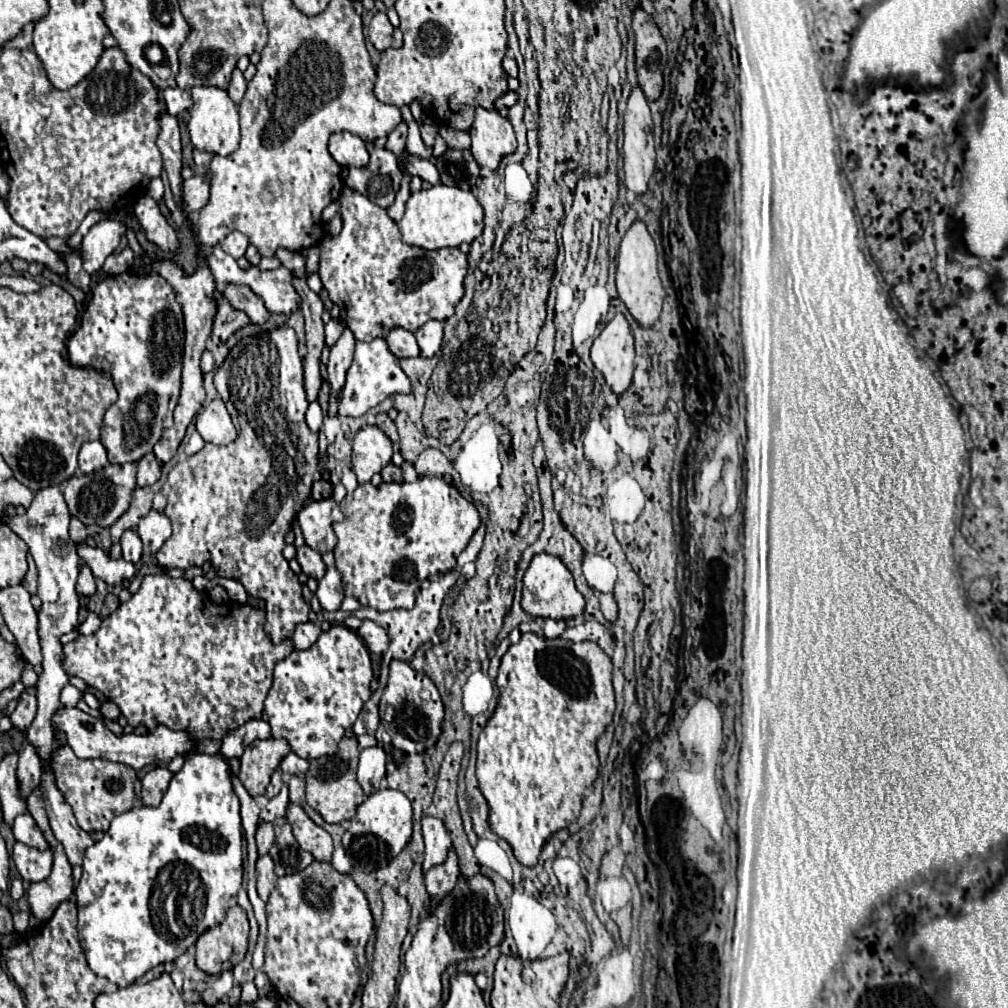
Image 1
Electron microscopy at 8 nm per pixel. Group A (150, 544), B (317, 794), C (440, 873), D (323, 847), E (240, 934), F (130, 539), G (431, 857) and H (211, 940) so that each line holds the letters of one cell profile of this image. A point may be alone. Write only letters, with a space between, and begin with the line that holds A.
A
B
C
D
E H
F
G

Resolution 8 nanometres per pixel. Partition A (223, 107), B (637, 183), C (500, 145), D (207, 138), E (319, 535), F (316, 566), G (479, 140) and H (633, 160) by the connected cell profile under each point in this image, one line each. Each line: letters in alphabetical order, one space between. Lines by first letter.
A D
B H
C G
E
F

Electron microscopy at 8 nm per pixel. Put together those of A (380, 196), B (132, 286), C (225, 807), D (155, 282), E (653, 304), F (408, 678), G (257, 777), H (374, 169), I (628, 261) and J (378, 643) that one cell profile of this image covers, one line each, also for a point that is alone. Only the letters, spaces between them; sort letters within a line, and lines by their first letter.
A H
B D
C
E I
F
G
J

